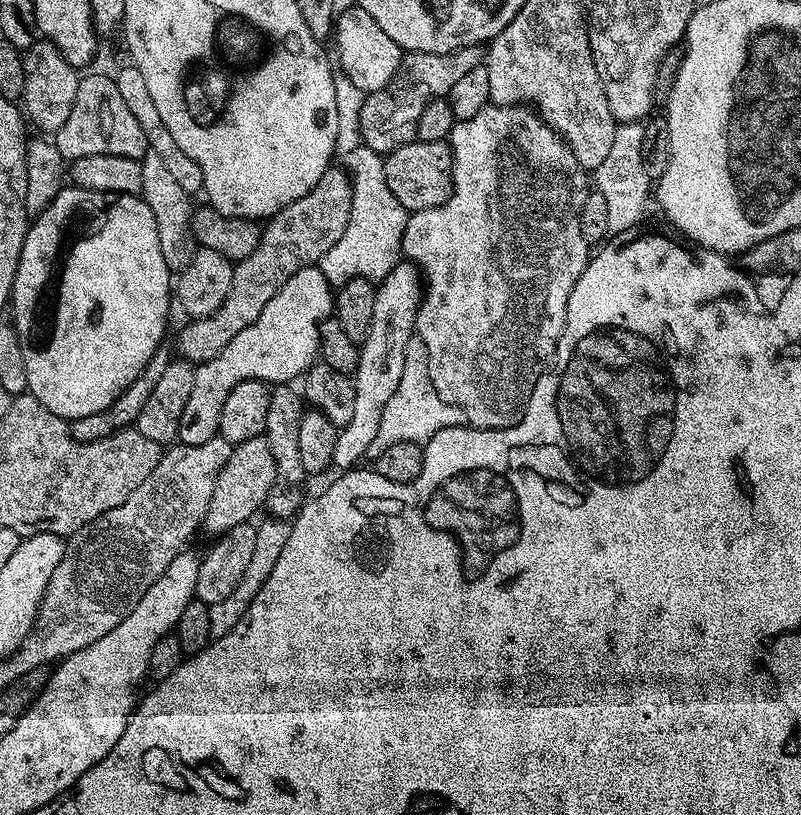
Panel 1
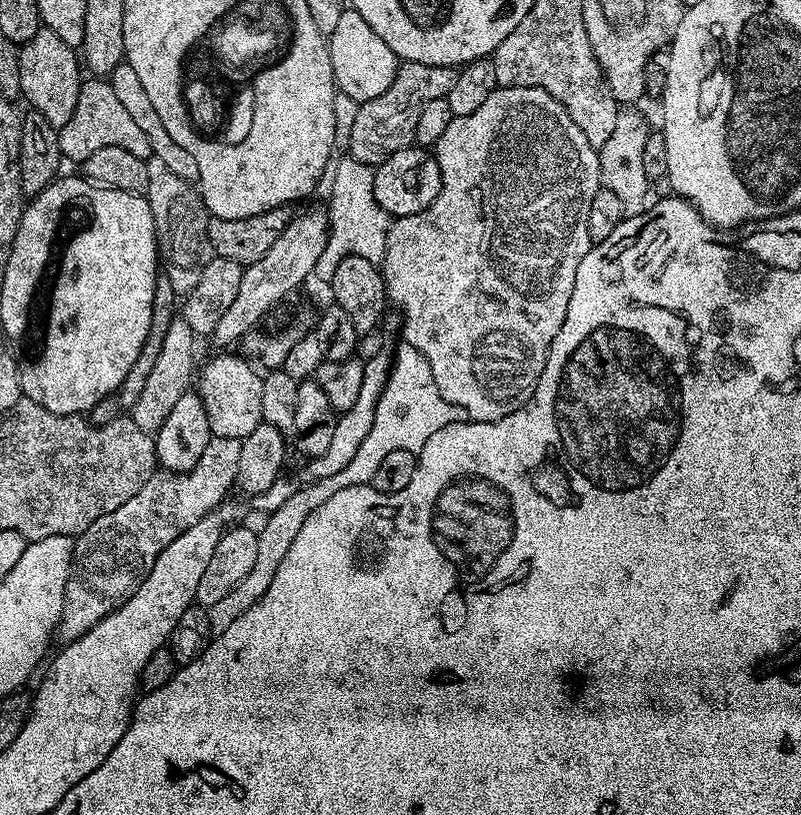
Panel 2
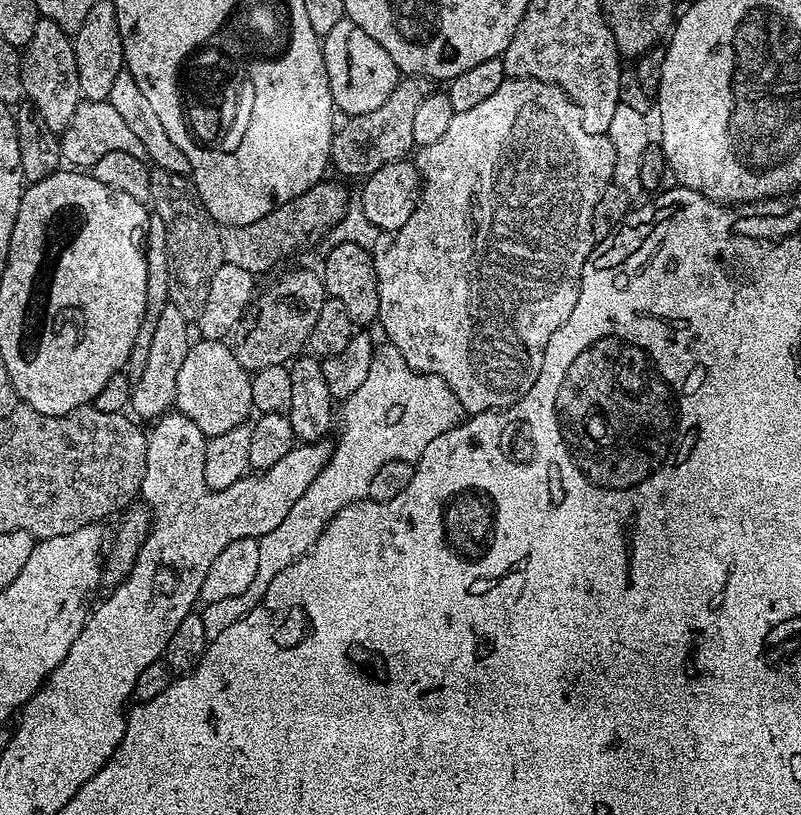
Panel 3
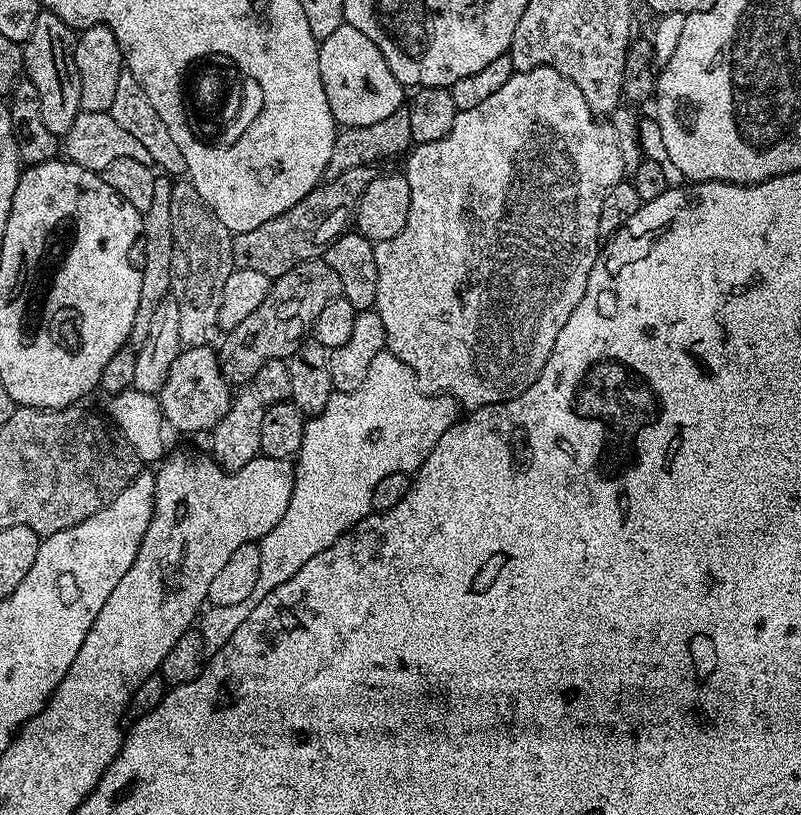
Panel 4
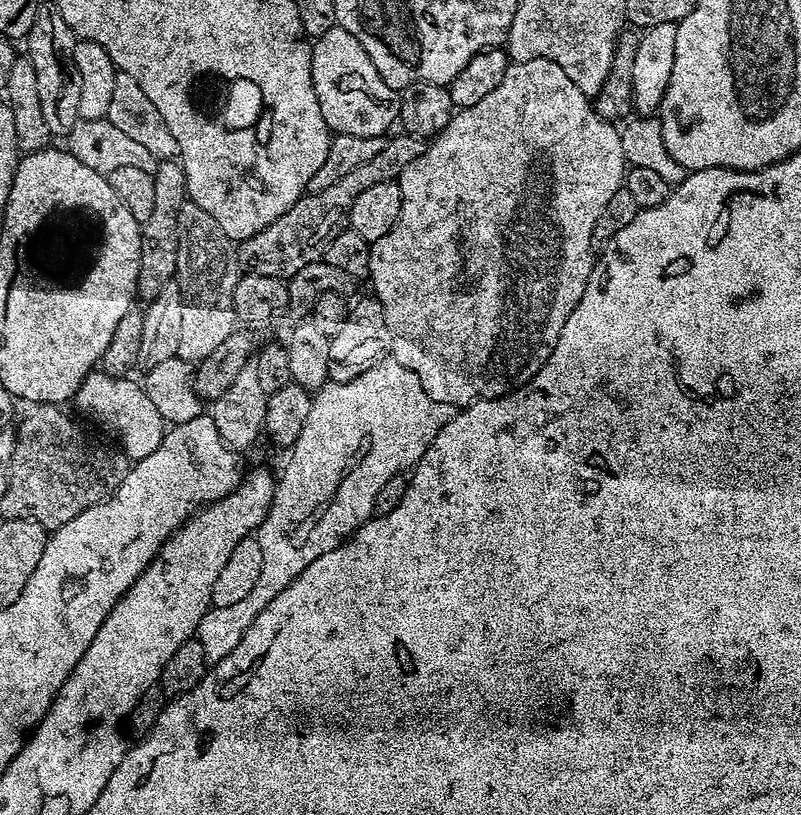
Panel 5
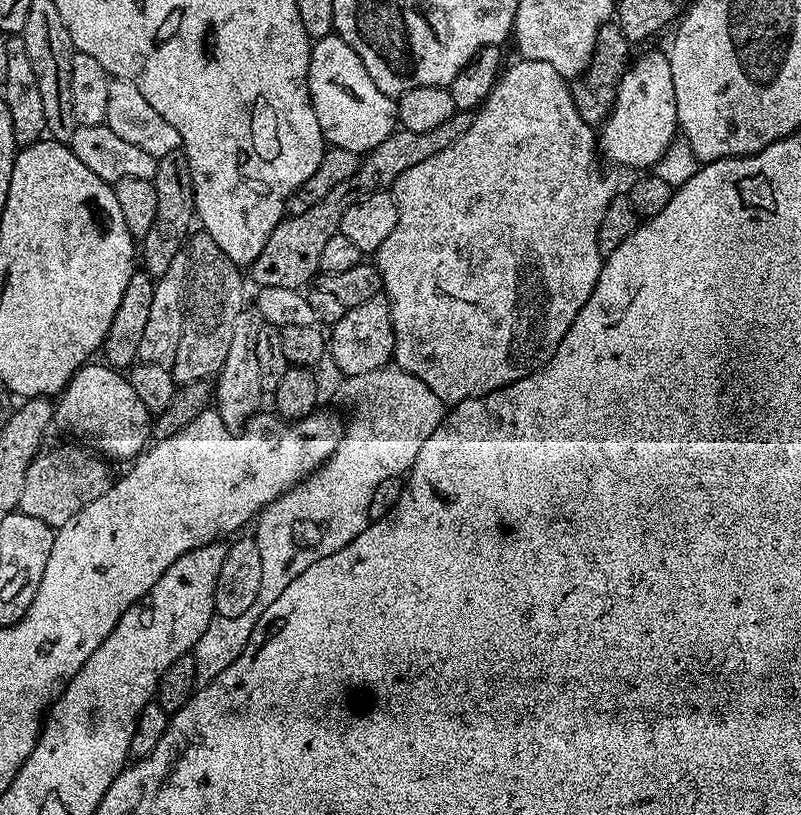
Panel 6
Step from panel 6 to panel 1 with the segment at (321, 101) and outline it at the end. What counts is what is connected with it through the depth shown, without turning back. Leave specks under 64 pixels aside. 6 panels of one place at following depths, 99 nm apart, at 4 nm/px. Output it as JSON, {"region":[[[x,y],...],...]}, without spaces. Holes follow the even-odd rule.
{"region":[[[353,6],[339,13],[334,21],[335,40],[337,56],[335,59],[338,61],[339,71],[365,94],[381,92],[390,82],[390,78],[394,78],[400,65],[402,49],[398,42],[393,42],[384,33],[378,22],[374,22],[374,18],[370,18],[370,14],[366,14],[366,10]]]}

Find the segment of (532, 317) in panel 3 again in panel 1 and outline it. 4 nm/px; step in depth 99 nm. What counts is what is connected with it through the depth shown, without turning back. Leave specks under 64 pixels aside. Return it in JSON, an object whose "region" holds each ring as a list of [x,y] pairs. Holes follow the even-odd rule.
{"region":[[[489,102],[482,110],[478,110],[478,114],[474,114],[474,118],[457,120],[446,143],[452,150],[452,192],[446,202],[442,202],[442,206],[411,213],[402,234],[400,251],[403,259],[415,264],[426,281],[422,288],[420,309],[416,312],[415,335],[426,342],[430,382],[442,402],[456,409],[463,419],[465,416],[468,419],[465,421],[471,427],[509,428],[524,417],[538,378],[548,371],[566,322],[570,290],[574,290],[574,282],[578,282],[590,259],[590,245],[582,238],[580,229],[580,211],[590,191],[590,176],[580,165],[578,158],[574,158],[568,141],[559,132],[555,132],[535,108],[526,104]]]}

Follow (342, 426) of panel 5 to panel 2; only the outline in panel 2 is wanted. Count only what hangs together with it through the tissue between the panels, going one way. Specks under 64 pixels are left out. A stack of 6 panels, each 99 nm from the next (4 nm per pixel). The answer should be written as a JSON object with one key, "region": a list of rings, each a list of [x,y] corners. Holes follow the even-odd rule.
{"region":[[[403,342],[397,344],[392,368],[388,372],[386,390],[382,390],[378,406],[374,410],[374,426],[370,434],[366,434],[358,454],[354,454],[354,462],[349,462],[344,469],[338,470],[338,474],[330,474],[330,478],[309,483],[305,492],[304,489],[296,491],[282,506],[267,513],[268,521],[256,532],[258,559],[254,561],[254,570],[250,570],[250,574],[246,574],[246,578],[242,578],[242,582],[238,582],[238,586],[234,586],[234,590],[230,590],[226,598],[222,598],[222,602],[214,602],[214,606],[208,609],[213,633],[227,630],[234,618],[250,610],[250,606],[254,606],[254,602],[258,602],[258,598],[266,594],[282,558],[286,558],[286,550],[290,550],[290,542],[294,542],[298,530],[302,530],[302,522],[306,522],[306,518],[310,518],[313,510],[322,506],[322,502],[326,502],[330,494],[338,494],[338,490],[346,490],[346,486],[371,484],[378,465],[382,463],[382,458],[386,458],[386,454],[391,454],[393,450],[410,450],[418,454],[437,430],[461,419],[460,409],[442,398],[430,370],[430,362],[426,362],[426,358],[422,358],[422,354],[414,350],[414,346]]]}

